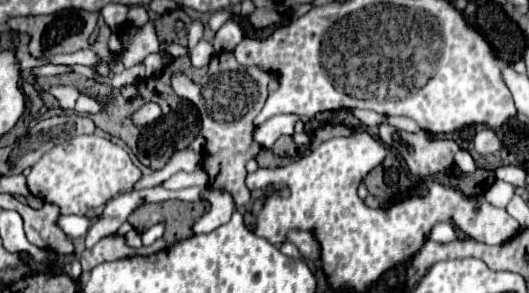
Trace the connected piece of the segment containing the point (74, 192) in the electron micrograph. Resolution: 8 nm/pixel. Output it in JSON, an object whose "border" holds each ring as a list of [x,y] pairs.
{"border":[[[95,134],[75,136],[53,146],[41,156],[27,176],[27,186],[33,196],[57,204],[61,214],[85,216],[91,208],[101,208],[117,194],[129,192],[141,178],[141,170],[131,162],[129,154],[111,140]]]}

